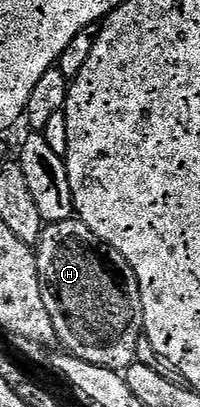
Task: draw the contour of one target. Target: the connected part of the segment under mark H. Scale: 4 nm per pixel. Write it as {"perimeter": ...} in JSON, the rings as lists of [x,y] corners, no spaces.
{"perimeter":[[[79,219],[45,224],[34,252],[40,298],[56,331],[56,341],[78,359],[111,366],[118,357],[112,349],[112,272],[118,268],[116,254]]]}

